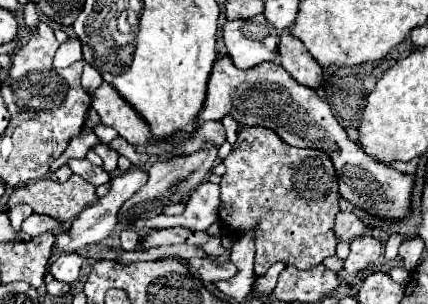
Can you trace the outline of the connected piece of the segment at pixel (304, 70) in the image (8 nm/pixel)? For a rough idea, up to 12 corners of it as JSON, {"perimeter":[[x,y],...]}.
{"perimeter":[[289,31],[279,43],[281,67],[311,89],[325,73]]}

